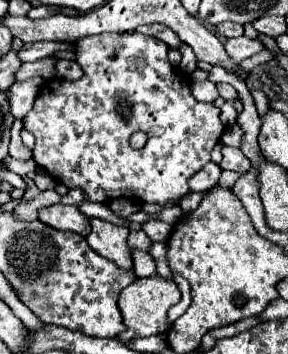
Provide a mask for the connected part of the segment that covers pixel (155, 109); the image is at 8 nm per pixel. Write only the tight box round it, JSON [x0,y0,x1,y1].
[23,31,225,205]

